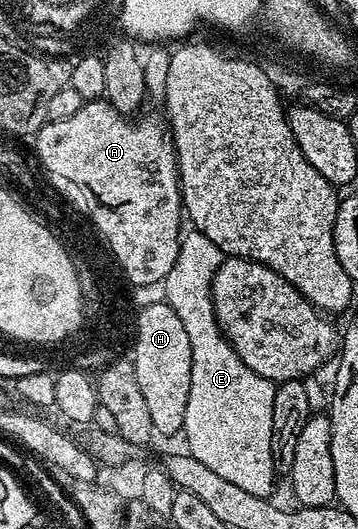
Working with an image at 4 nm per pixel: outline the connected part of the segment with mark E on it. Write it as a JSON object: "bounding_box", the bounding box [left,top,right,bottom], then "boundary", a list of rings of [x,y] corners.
{"bounding_box":[164,228,276,498],"boundary":[[[187,228],[180,238],[176,263],[172,263],[172,271],[168,271],[164,282],[164,300],[180,315],[180,323],[188,331],[188,343],[192,343],[192,387],[182,424],[185,448],[204,467],[216,471],[228,483],[236,483],[248,495],[269,498],[276,480],[272,459],[272,403],[276,385],[249,369],[222,336],[214,314],[210,281],[223,259],[220,247],[208,235]]]}

